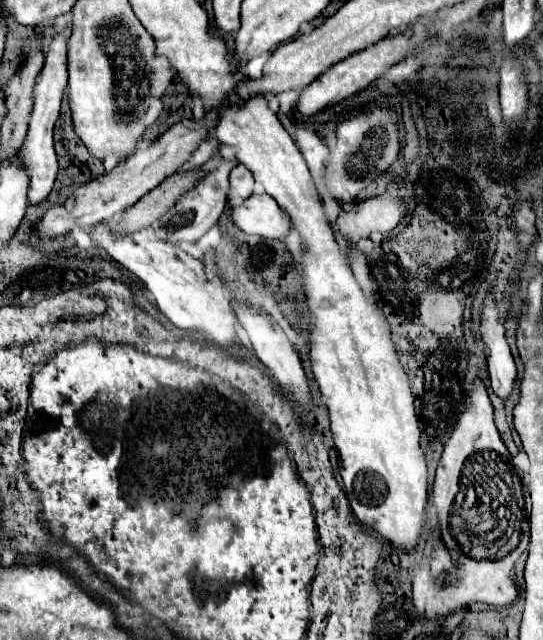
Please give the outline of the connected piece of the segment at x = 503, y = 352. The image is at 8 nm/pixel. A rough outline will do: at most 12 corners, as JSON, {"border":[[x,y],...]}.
{"border":[[482,302],[480,334],[492,390],[506,398],[516,380],[500,308]]}

